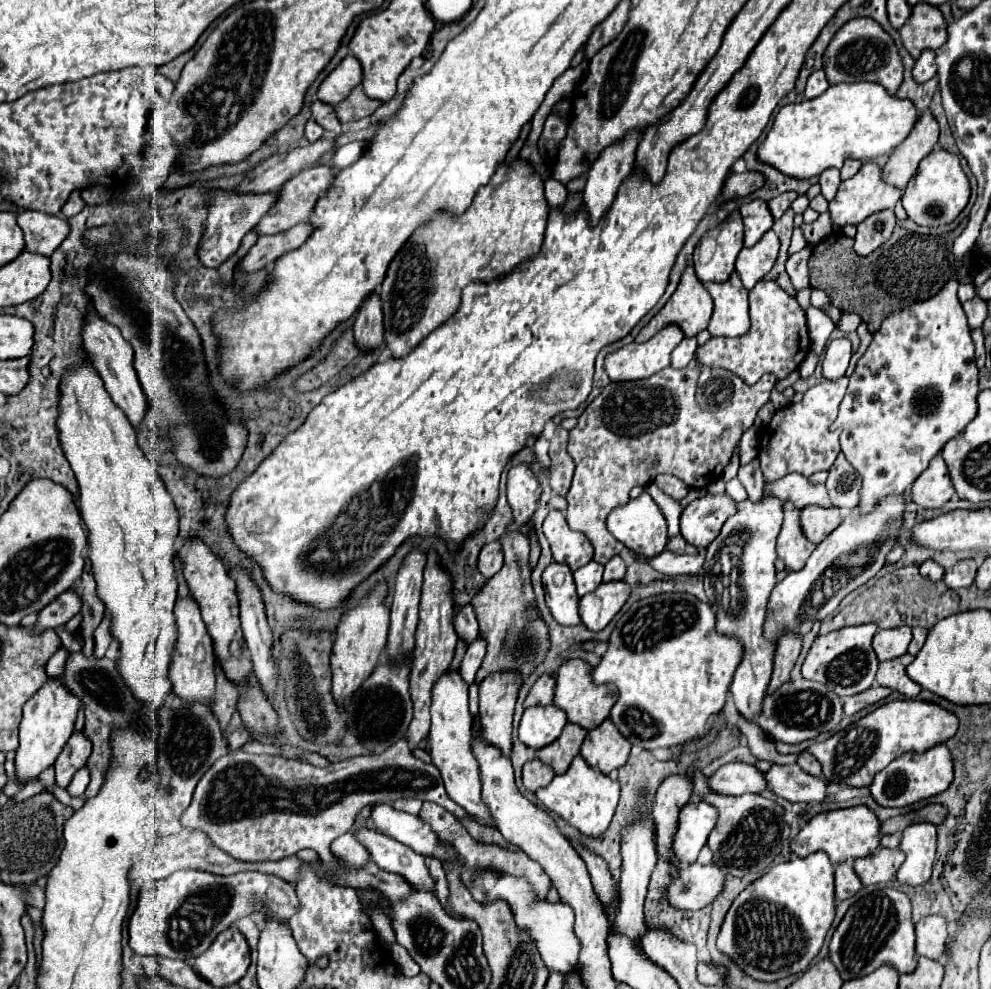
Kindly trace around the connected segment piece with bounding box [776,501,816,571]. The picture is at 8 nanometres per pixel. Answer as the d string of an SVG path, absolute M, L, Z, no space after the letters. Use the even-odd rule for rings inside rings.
M790 501L784 503L784 523L778 535L778 557L792 569L798 571L804 567L806 559L812 555L816 545L806 539L800 527L800 509L794 507Z

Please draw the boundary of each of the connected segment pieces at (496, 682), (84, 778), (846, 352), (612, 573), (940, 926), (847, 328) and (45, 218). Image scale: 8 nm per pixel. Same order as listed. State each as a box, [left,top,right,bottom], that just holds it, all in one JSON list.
[[480,671,520,757],[66,767,88,797],[822,337,852,381],[604,557,626,583],[916,915,948,961],[836,313,860,333],[18,211,70,257]]

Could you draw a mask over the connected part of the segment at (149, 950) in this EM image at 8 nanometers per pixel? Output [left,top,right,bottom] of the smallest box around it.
[130,871,300,961]

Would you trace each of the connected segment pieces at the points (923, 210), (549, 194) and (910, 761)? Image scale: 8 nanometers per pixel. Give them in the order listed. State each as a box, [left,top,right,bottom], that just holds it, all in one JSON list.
[[902,149,970,227],[544,177,568,211],[870,745,954,807]]

